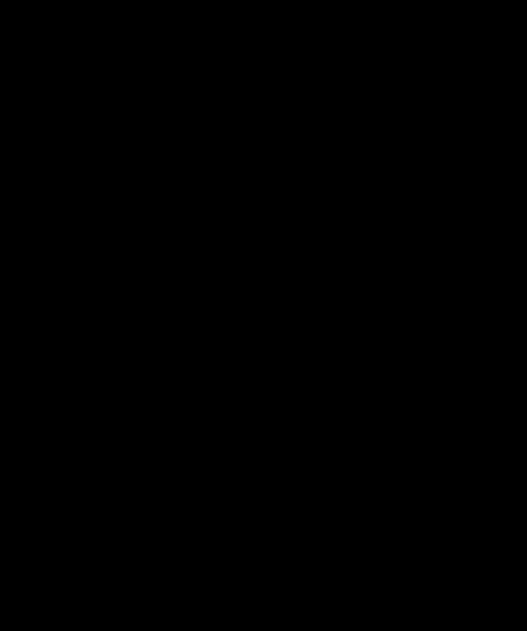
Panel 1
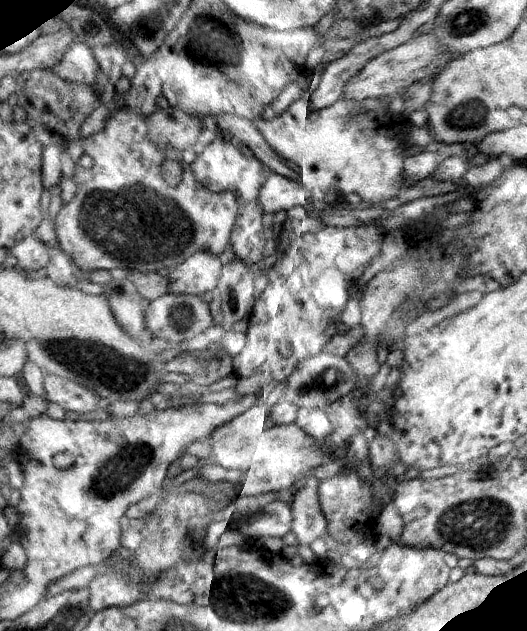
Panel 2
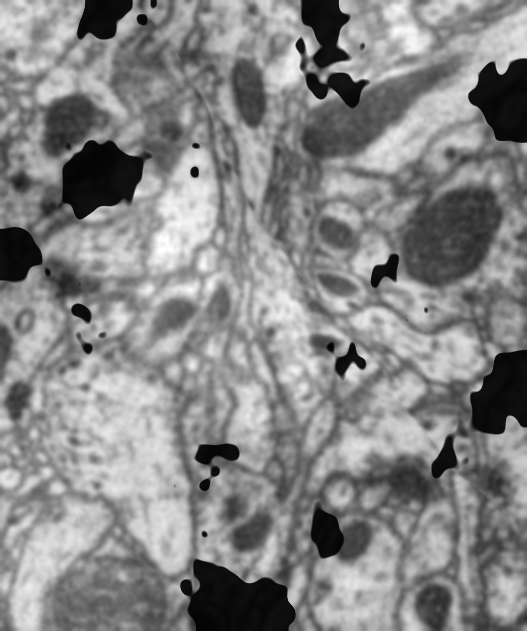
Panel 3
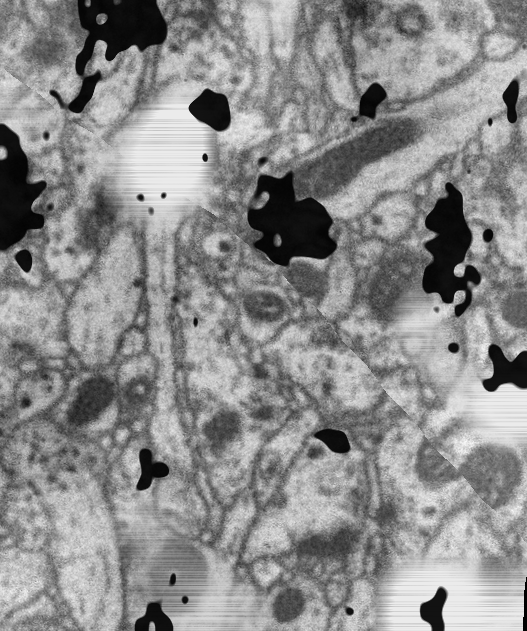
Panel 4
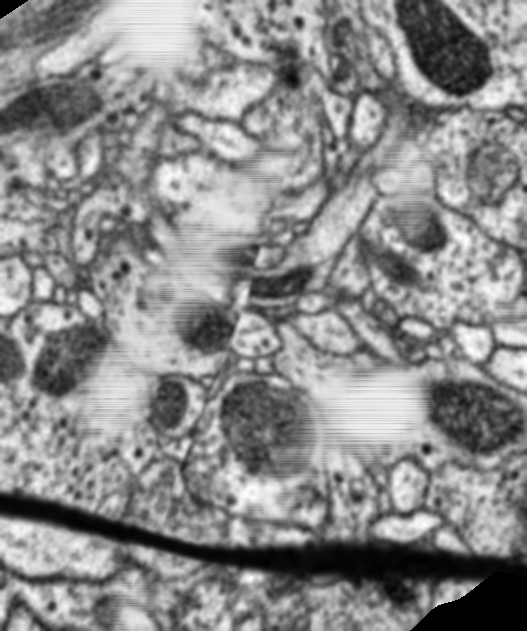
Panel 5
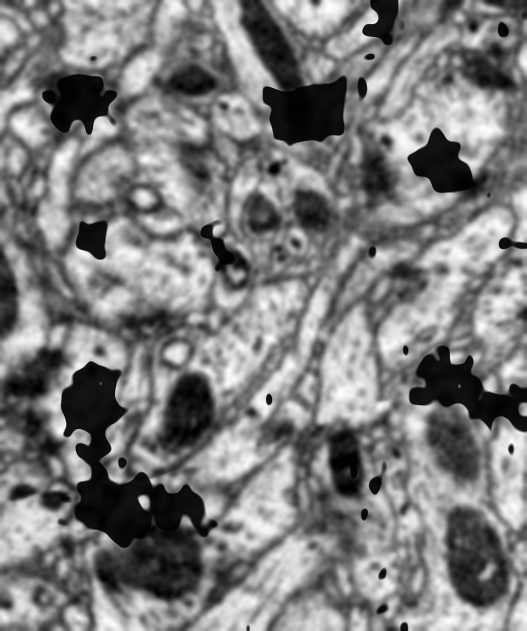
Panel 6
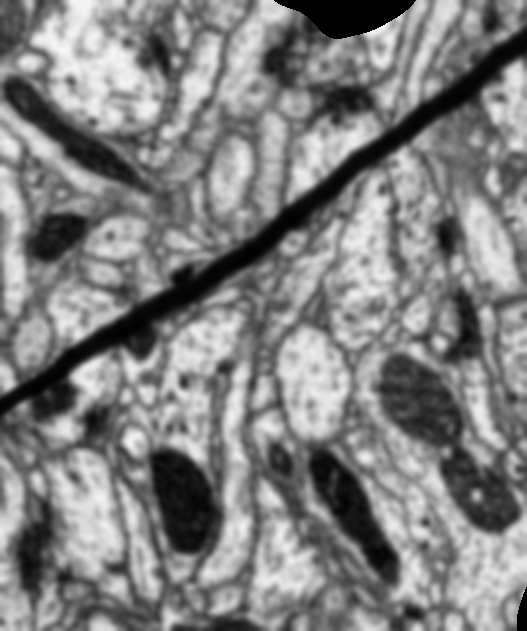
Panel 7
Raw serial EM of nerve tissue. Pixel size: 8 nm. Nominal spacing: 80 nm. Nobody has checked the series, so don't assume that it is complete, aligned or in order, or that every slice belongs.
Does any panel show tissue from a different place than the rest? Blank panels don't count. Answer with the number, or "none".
5

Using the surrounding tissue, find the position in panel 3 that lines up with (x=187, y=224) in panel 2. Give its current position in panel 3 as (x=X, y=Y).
(x=425, y=283)

